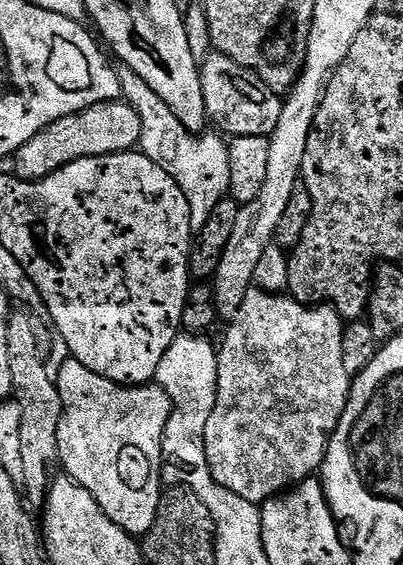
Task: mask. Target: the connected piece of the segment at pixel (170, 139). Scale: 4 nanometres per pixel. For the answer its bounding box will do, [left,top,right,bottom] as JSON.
[118,66,231,231]

